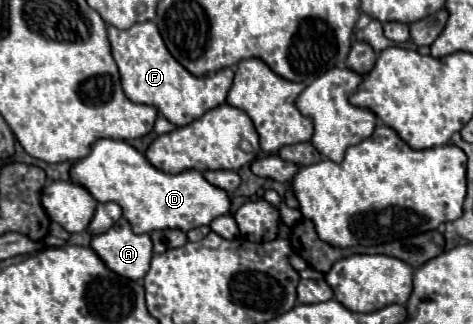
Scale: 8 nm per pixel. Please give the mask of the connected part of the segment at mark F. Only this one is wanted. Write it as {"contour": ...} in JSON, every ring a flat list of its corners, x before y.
{"contour":[[140,22,128,30,108,26,108,40,112,44,112,56,120,70,124,94,132,102,154,106,174,126,186,126,192,120,200,118,206,110,212,110,226,102,234,72,230,68,224,68,204,78,192,76,182,64,172,58,154,22]]}

